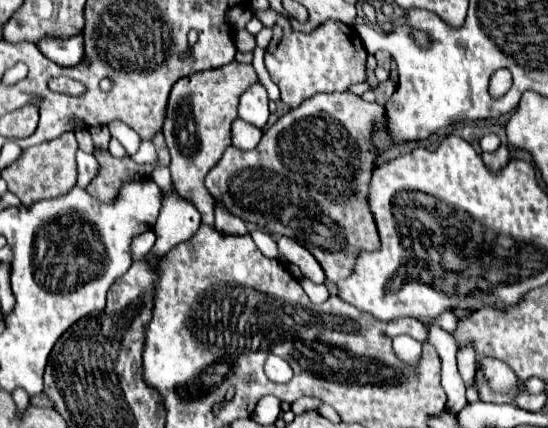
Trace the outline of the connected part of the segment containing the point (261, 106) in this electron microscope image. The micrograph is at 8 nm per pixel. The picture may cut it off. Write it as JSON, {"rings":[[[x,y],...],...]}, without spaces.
{"rings":[[[253,84],[239,102],[239,118],[263,129],[269,120],[269,98],[263,84]]]}

